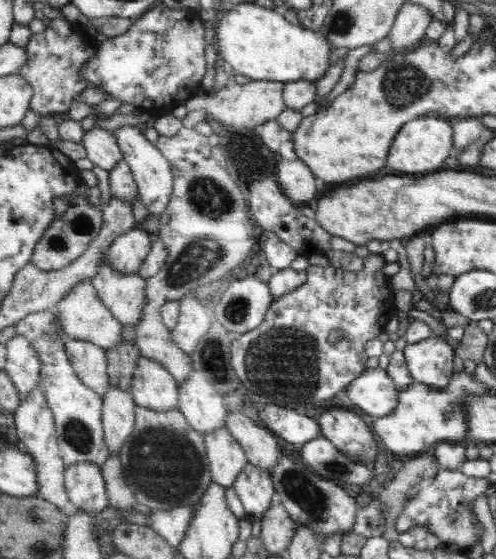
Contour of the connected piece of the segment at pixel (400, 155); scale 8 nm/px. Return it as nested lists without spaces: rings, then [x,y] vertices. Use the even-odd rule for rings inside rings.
[[[420,117],[407,121],[400,127],[396,137],[392,139],[386,165],[394,171],[402,173],[424,173],[424,171],[436,171],[442,167],[444,159],[448,157],[448,151],[452,149],[452,130],[447,122],[434,117]]]

